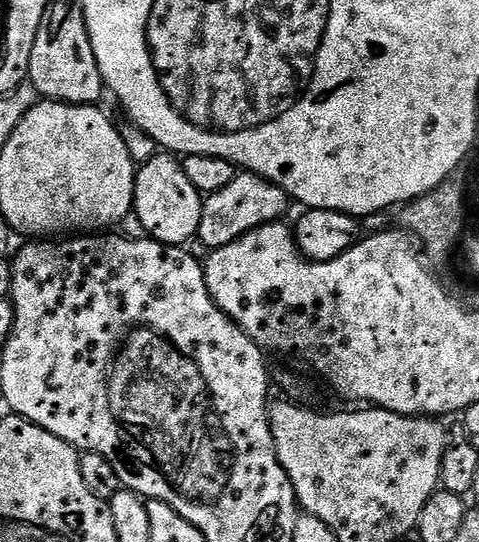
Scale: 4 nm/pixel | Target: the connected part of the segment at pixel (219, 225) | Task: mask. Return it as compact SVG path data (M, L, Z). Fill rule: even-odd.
M238 173L226 189L207 196L200 209L200 229L198 239L205 243L205 248L215 249L230 245L238 237L250 233L267 223L275 223L285 218L290 200L281 187L266 181L257 175Z

